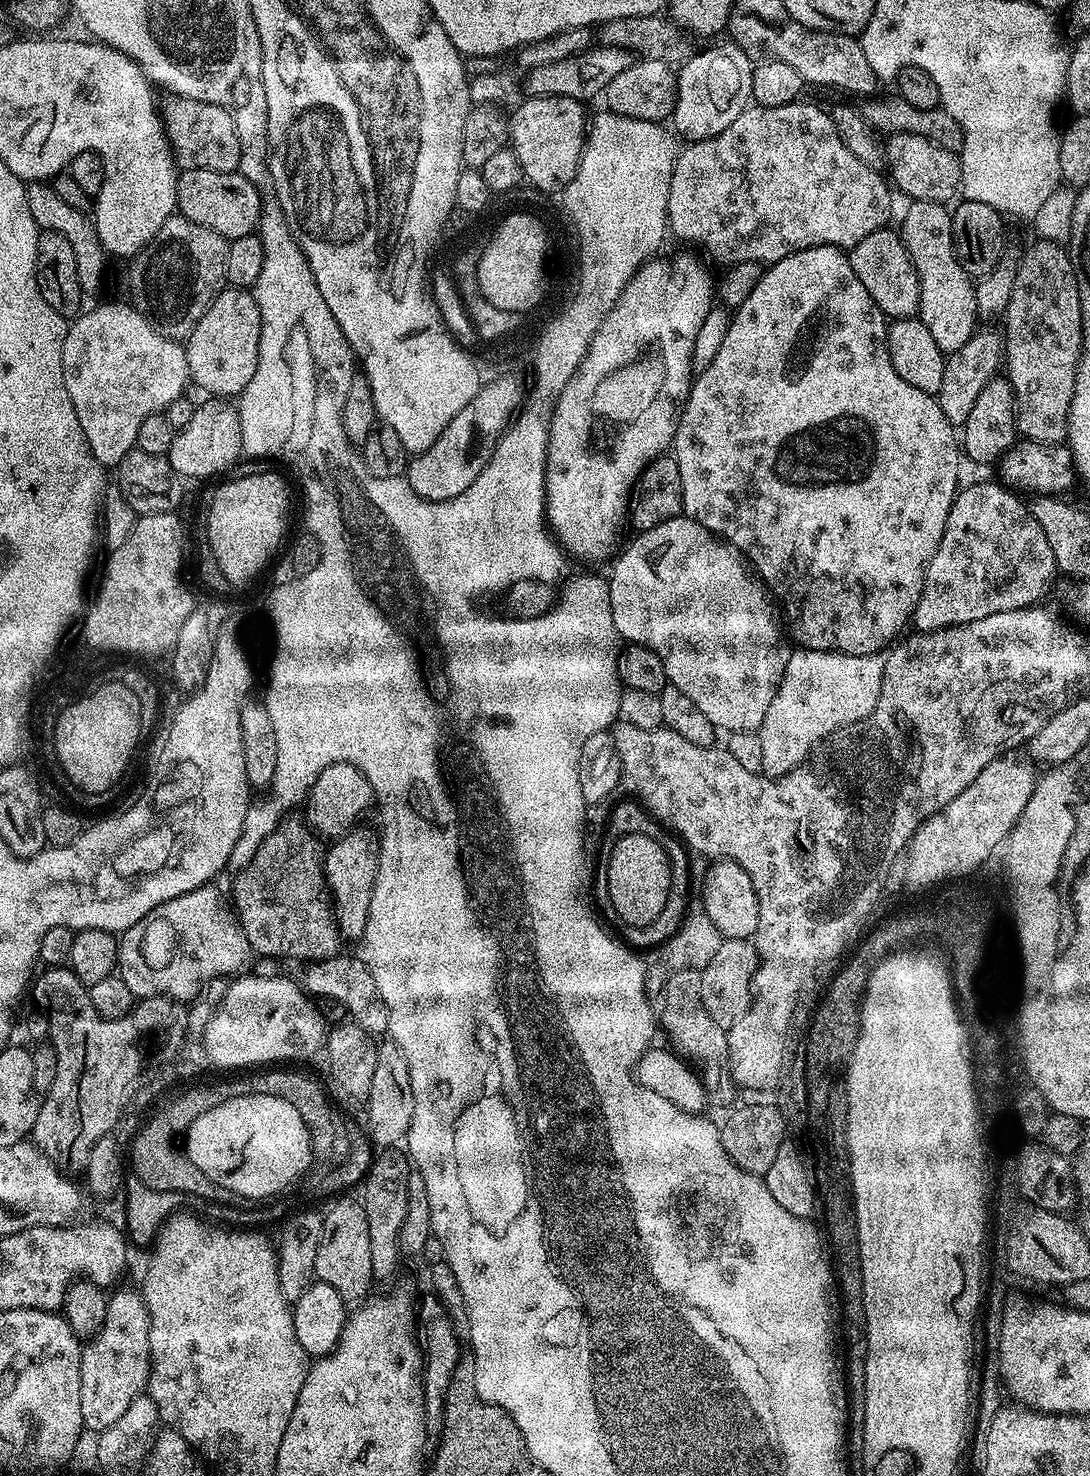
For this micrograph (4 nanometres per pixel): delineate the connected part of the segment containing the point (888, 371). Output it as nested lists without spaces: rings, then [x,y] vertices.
[[[823,244],[806,250],[791,252],[777,264],[765,267],[762,278],[758,282],[758,286],[754,286],[750,298],[746,298],[746,302],[742,302],[742,306],[738,306],[731,313],[726,338],[722,342],[721,348],[718,349],[718,354],[714,354],[714,362],[710,362],[710,366],[706,366],[706,370],[699,372],[693,379],[692,388],[688,392],[688,399],[684,401],[684,406],[680,410],[680,421],[676,424],[674,455],[678,462],[678,474],[682,478],[683,515],[688,516],[694,522],[698,522],[703,528],[720,537],[721,540],[728,541],[729,544],[732,544],[739,552],[744,554],[745,560],[754,569],[756,575],[764,581],[765,588],[778,601],[779,607],[782,609],[783,619],[790,629],[791,639],[802,648],[822,650],[823,652],[841,652],[842,654],[854,654],[855,656],[882,652],[905,631],[905,629],[903,630],[904,627],[909,627],[912,612],[918,606],[918,598],[922,594],[924,575],[930,566],[930,558],[934,558],[934,554],[938,550],[938,542],[942,542],[942,534],[946,530],[946,518],[950,514],[950,506],[962,484],[962,481],[960,481],[962,444],[958,439],[957,429],[948,421],[946,414],[942,414],[942,406],[936,396],[926,394],[922,390],[910,386],[910,382],[898,378],[898,370],[894,370],[894,362],[890,362],[888,325],[889,321],[878,306],[878,302],[874,302],[874,298],[870,298],[866,286],[862,286],[858,274],[854,274],[854,266],[850,266],[848,252],[845,249],[835,248],[832,244]]]

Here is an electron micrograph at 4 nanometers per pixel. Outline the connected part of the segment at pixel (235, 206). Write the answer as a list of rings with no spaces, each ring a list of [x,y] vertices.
[[[185,168],[176,178],[176,206],[179,215],[198,226],[206,226],[206,230],[214,230],[219,236],[231,242],[243,236],[251,236],[257,231],[262,215],[262,193],[256,184],[247,180],[239,170],[223,172]]]

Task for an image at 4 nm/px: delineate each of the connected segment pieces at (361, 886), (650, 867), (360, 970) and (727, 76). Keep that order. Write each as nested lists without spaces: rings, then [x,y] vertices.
[[[364,826],[345,832],[335,841],[332,849],[323,853],[324,883],[328,885],[330,899],[336,914],[336,926],[345,941],[359,941],[366,930],[366,918],[370,914],[370,898],[374,894],[380,841],[377,833],[367,832]]]
[[[626,834],[615,837],[606,861],[606,897],[612,903],[616,916],[629,928],[644,927],[653,922],[666,906],[668,888],[668,864],[664,864],[664,852],[654,838],[646,834]]]
[[[337,954],[328,959],[309,961],[303,968],[301,985],[313,997],[320,996],[336,1000],[351,1016],[351,1021],[373,1036],[385,1035],[388,1031],[389,1016],[378,986],[375,985],[371,970],[357,955]]]
[[[727,43],[697,51],[677,71],[675,110],[670,120],[675,133],[687,141],[717,136],[751,103],[752,58],[735,43]]]

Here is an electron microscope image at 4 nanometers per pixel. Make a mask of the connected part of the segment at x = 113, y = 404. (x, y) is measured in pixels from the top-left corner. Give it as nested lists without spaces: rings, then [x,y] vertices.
[[[131,303],[100,304],[97,308],[81,311],[69,323],[68,333],[62,346],[62,374],[66,382],[66,394],[74,402],[74,414],[82,425],[82,434],[102,466],[118,466],[122,458],[136,447],[138,430],[146,418],[163,413],[179,396],[185,395],[190,375],[184,353],[184,344],[164,336],[152,321],[146,319]]]

